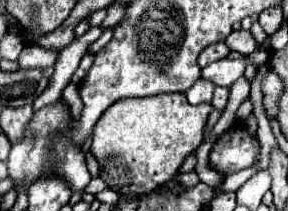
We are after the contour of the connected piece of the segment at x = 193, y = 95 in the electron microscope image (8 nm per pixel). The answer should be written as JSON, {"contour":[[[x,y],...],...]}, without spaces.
{"contour":[[[197,80],[193,84],[193,88],[187,92],[187,100],[189,104],[201,104],[201,102],[211,102],[211,96],[213,96],[213,90],[215,90],[215,84],[211,84],[209,80]]]}

